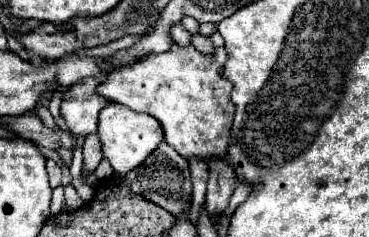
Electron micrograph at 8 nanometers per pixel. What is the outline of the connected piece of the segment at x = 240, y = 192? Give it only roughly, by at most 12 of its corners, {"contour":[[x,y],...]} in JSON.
{"contour":[[240,183],[224,213],[228,219],[234,209],[250,195],[250,185]]}

